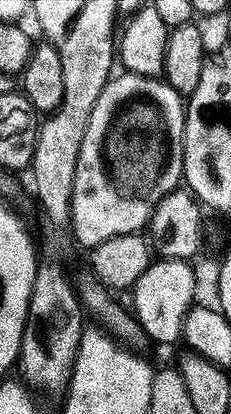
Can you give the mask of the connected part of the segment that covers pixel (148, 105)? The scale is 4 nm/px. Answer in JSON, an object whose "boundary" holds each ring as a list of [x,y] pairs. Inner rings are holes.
{"boundary":[[[124,73],[111,78],[96,103],[85,130],[73,185],[72,235],[87,249],[104,245],[112,237],[137,235],[151,222],[155,208],[183,186],[187,104],[175,87],[156,77]]]}

